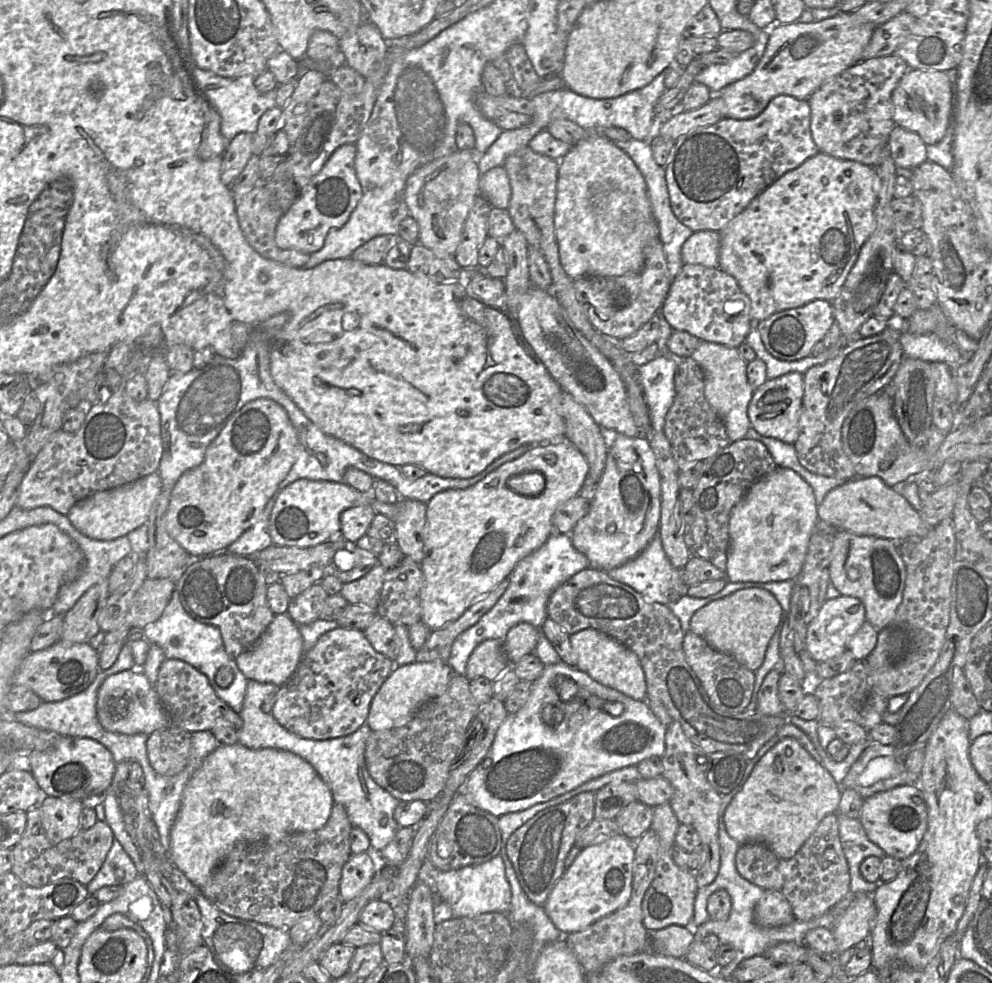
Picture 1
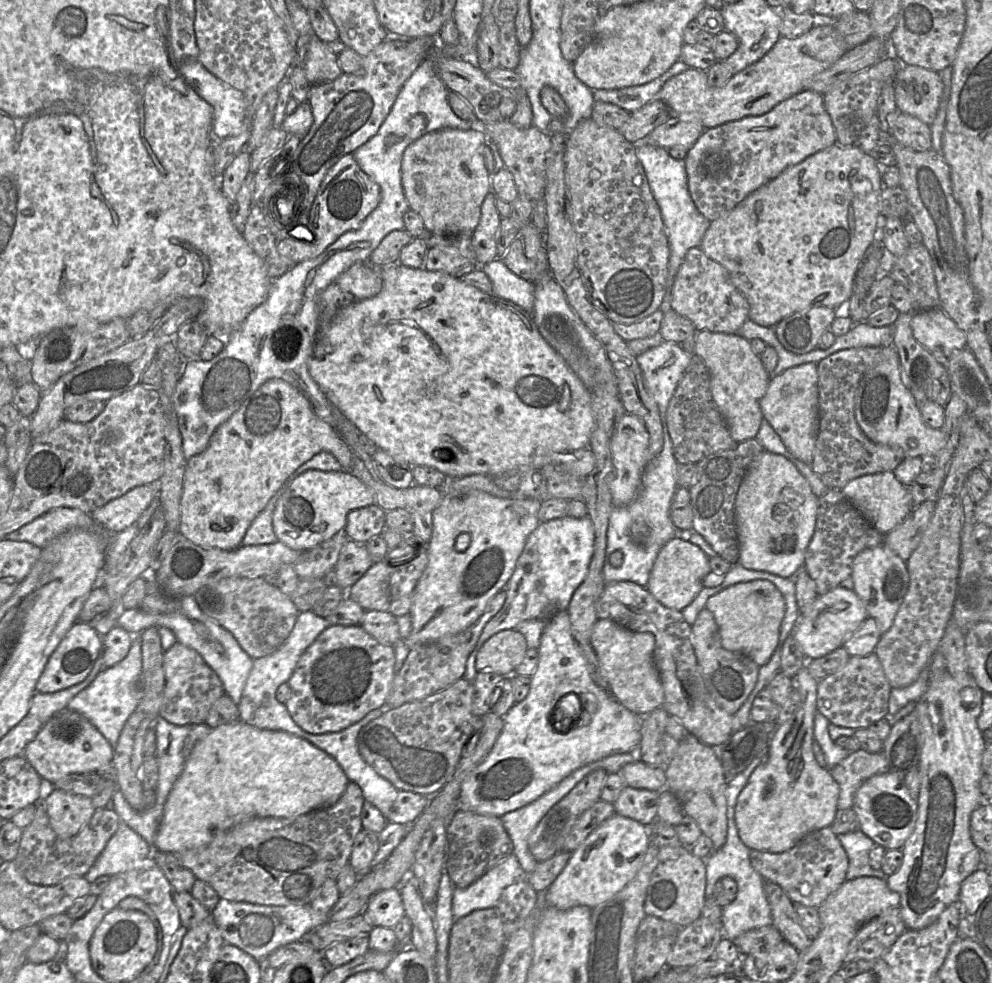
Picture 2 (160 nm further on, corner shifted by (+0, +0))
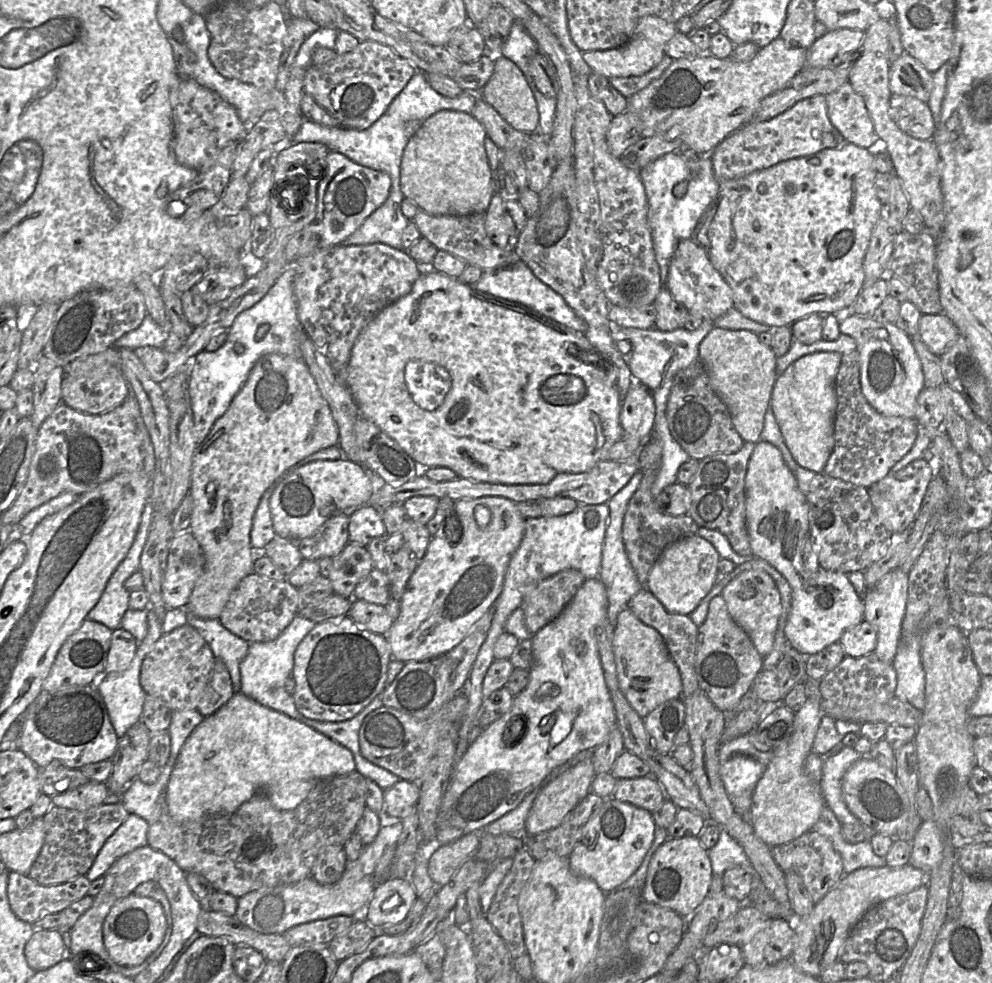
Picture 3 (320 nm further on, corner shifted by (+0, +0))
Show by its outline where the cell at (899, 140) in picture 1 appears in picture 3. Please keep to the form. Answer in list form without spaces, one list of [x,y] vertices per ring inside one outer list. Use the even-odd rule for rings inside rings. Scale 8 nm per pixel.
[[[891,93],[889,106],[892,119],[907,135],[920,140],[933,137],[936,127],[927,103]]]

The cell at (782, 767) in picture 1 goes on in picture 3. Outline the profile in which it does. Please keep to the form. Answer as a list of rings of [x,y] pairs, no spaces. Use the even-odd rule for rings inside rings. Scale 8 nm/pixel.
[[[818,689],[816,693],[809,693],[804,705],[795,713],[789,738],[778,747],[771,747],[774,756],[752,793],[748,821],[769,847],[786,844],[812,830],[826,805],[820,782],[811,779],[804,769],[823,714],[819,694]]]

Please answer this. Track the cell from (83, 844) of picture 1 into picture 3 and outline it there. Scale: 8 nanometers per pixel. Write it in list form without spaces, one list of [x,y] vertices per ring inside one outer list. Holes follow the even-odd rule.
[[[100,804],[85,811],[51,806],[42,817],[45,826],[43,846],[28,876],[42,886],[52,886],[85,876],[106,840],[128,816],[124,805]]]

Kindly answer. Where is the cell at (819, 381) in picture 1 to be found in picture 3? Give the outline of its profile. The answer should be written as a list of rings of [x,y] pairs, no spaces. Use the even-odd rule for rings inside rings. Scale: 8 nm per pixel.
[[[856,349],[842,354],[835,378],[835,391],[835,442],[823,473],[856,486],[869,488],[887,476],[892,467],[910,451],[920,427],[914,418],[885,416],[869,404],[861,391],[860,357]]]

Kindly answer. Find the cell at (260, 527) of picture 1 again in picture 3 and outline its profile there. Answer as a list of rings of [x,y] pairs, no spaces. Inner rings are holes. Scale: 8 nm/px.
[[[290,469],[286,470],[269,486],[255,511],[250,538],[251,546],[256,552],[262,552],[265,546],[277,536],[270,512],[270,498],[282,479],[290,472]]]

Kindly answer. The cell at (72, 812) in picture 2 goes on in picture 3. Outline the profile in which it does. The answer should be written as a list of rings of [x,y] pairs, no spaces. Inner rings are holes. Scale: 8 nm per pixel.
[[[88,781],[66,793],[52,796],[52,806],[85,811],[97,805],[103,804],[109,794],[105,782]]]

